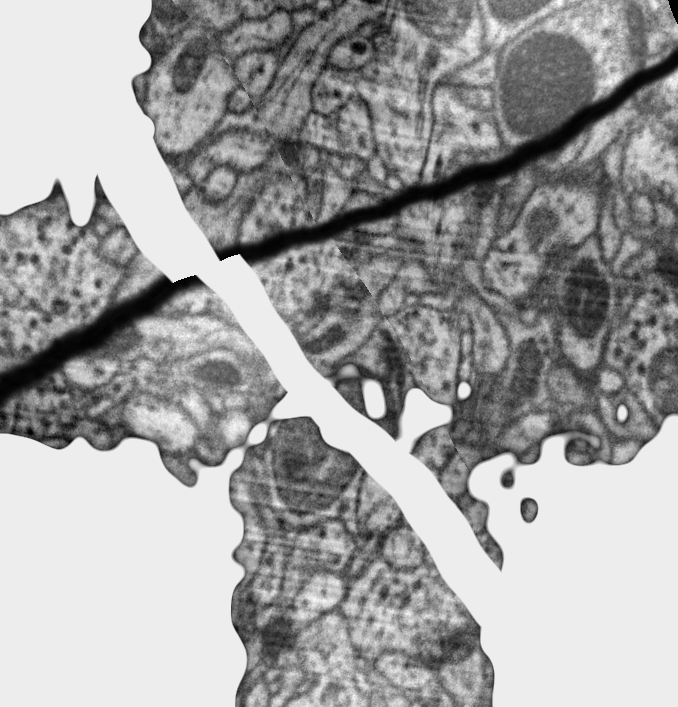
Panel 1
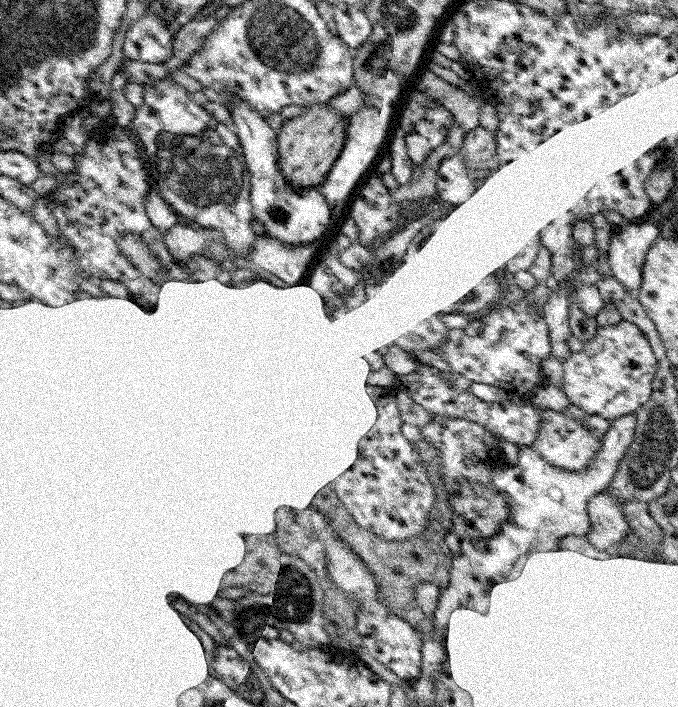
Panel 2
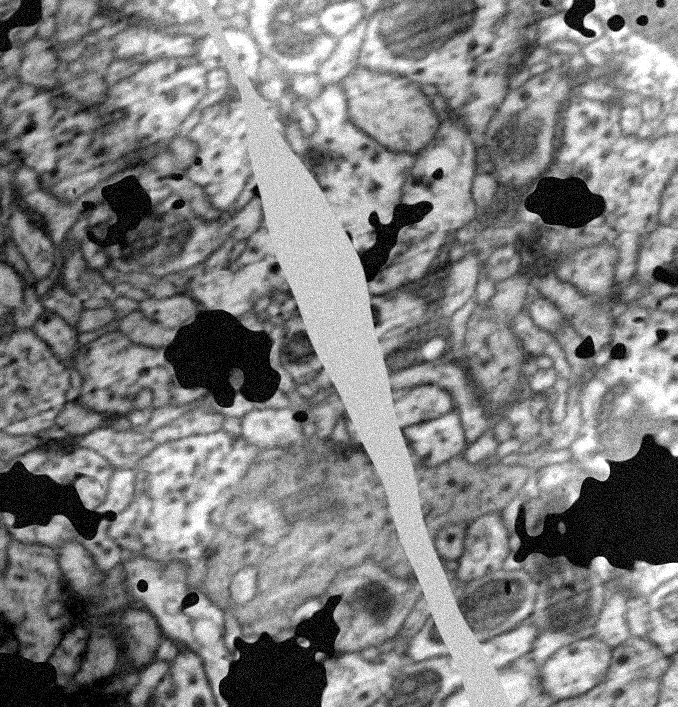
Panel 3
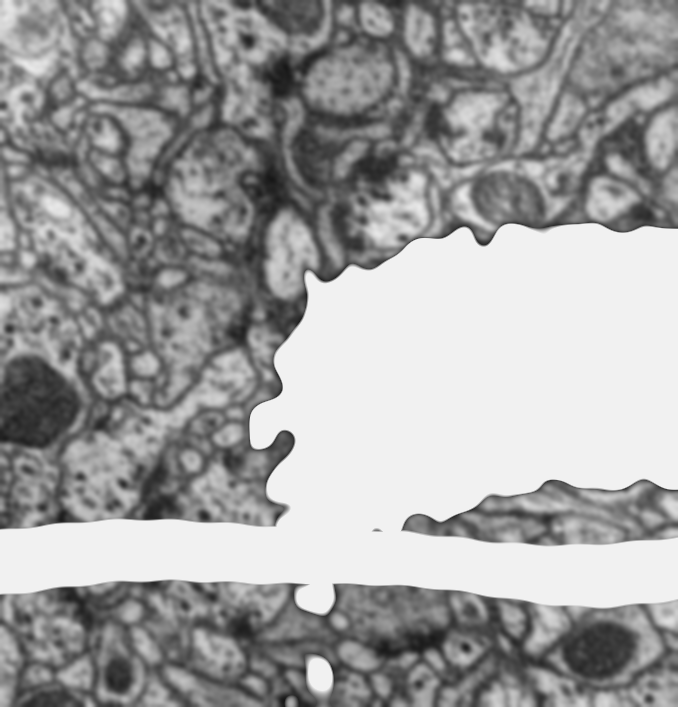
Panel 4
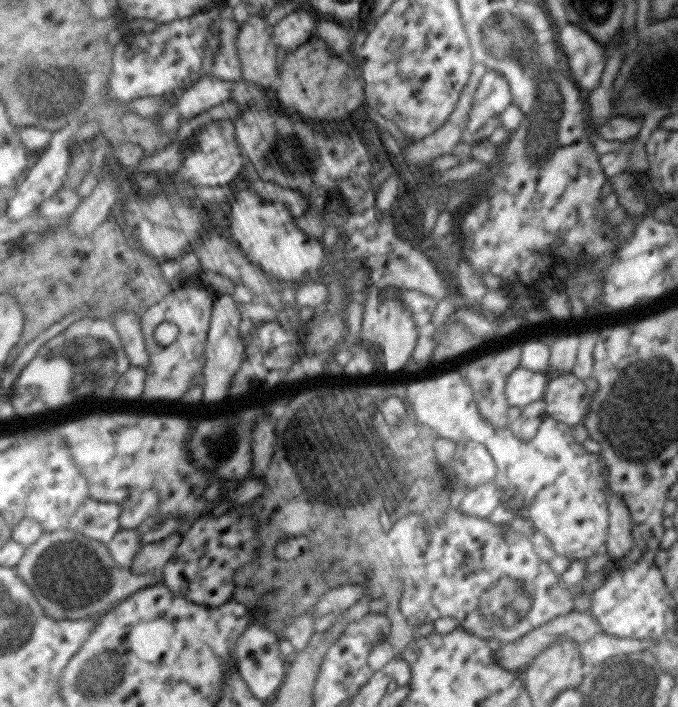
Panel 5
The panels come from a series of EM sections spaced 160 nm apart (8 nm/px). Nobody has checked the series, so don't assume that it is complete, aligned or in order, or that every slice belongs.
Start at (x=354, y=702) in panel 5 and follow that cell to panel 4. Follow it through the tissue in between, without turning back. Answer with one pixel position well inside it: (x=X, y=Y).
(x=201, y=693)

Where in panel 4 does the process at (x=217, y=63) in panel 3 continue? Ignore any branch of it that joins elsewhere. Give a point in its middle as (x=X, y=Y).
(x=507, y=40)

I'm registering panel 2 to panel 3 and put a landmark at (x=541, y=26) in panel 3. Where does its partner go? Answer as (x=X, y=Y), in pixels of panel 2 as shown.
(x=178, y=54)

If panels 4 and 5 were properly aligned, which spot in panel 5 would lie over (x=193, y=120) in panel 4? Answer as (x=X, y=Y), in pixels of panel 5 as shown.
(x=488, y=181)

